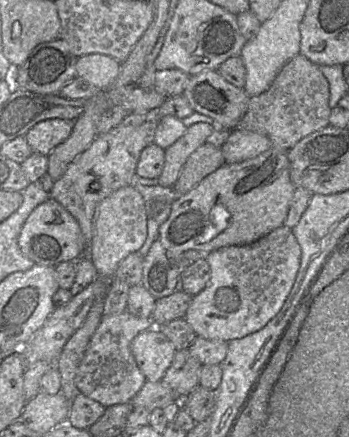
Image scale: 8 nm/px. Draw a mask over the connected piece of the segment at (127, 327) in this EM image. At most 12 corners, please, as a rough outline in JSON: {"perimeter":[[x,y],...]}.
{"perimeter":[[127,310],[103,315],[75,376],[105,407],[147,381],[131,343],[153,326]]}

